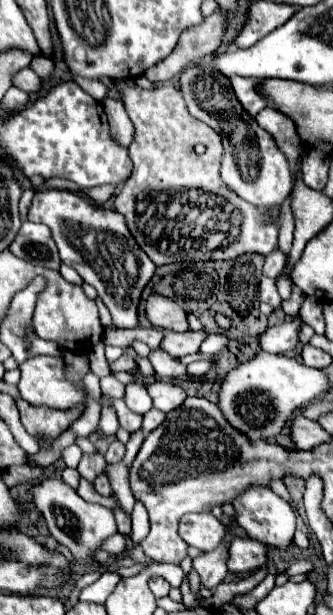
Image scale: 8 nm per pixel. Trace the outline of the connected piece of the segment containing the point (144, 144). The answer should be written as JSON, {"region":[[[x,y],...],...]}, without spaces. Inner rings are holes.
{"region":[[[124,80],[116,82],[116,88],[134,124],[134,140],[128,148],[134,172],[118,192],[114,210],[126,218],[138,246],[156,266],[198,260],[236,260],[244,254],[268,256],[272,248],[278,248],[278,226],[262,226],[260,208],[240,200],[240,196],[220,180],[220,132],[214,132],[208,124],[188,114],[178,88],[164,84],[154,90],[144,90],[140,86],[128,86]],[[194,144],[206,144],[204,156],[192,152]],[[176,196],[186,198],[184,208],[192,210],[170,214],[168,218],[166,208]]]}

